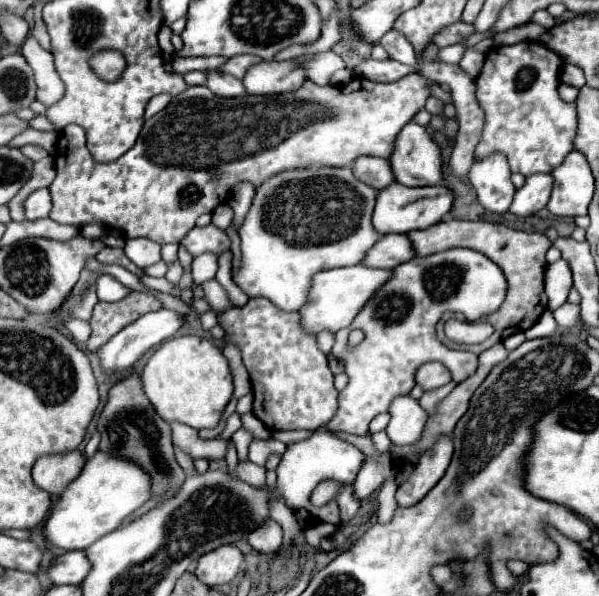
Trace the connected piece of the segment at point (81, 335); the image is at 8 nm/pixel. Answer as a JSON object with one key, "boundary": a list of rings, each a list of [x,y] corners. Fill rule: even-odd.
{"boundary":[[[69,318],[69,320],[65,322],[65,328],[73,334],[73,340],[79,342],[79,344],[85,344],[87,338],[89,338],[89,334],[91,334],[89,324],[83,322],[83,320],[79,320],[79,318]]]}

